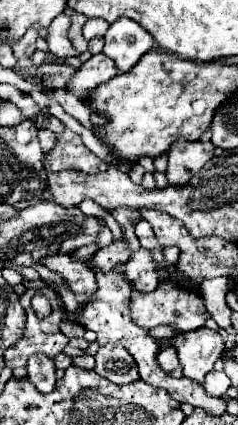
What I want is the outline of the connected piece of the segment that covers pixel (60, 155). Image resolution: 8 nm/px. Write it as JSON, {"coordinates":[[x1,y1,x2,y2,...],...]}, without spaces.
{"coordinates":[[66,129,58,137,54,149,48,155,44,155,44,165,46,171,50,173,64,169,78,169,82,173,100,173,108,169,108,163,104,163,92,151,88,151,80,135,76,135,70,129]]}

